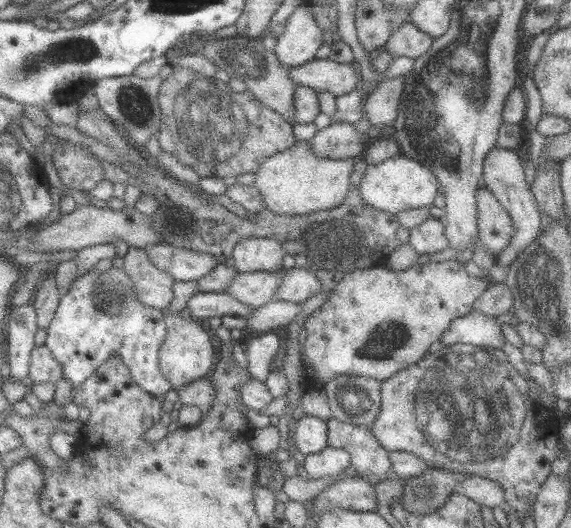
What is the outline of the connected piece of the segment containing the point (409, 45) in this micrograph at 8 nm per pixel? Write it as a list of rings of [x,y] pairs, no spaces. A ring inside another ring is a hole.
[[[407,22],[392,33],[381,50],[389,51],[394,57],[407,56],[416,59],[429,50],[432,39],[415,28],[414,24]]]

